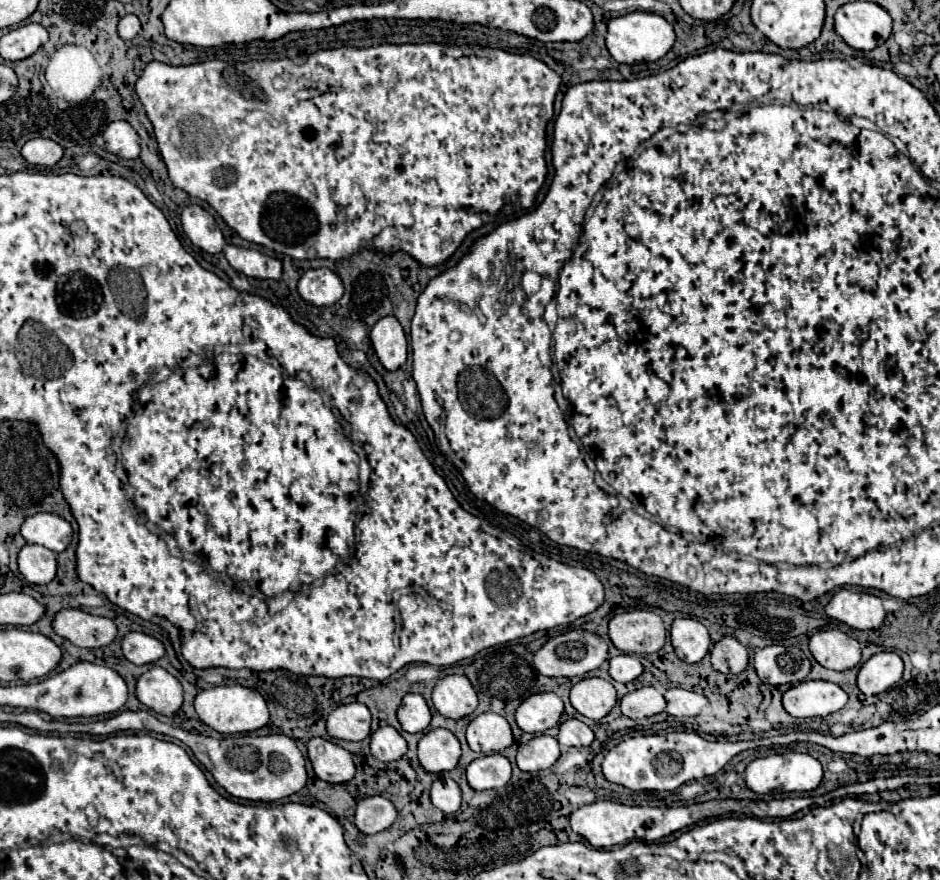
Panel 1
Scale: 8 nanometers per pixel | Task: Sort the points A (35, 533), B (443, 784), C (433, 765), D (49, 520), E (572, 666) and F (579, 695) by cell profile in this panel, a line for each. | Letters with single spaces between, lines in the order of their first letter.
A D
B
C
E
F

